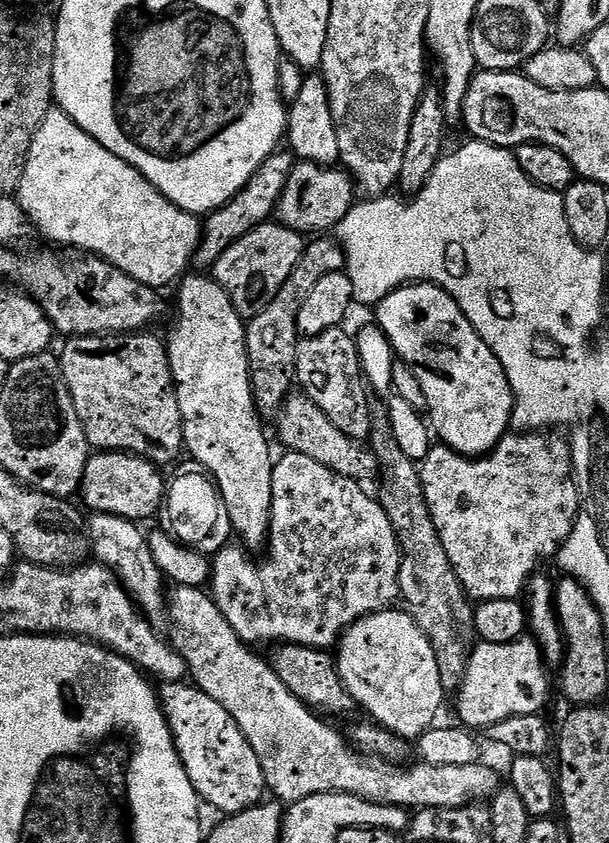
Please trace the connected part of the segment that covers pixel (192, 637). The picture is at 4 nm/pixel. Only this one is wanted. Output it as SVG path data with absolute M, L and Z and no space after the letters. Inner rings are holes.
M175 585L168 597L167 623L172 624L170 643L184 660L187 671L197 688L201 688L214 702L223 706L230 718L238 722L246 742L258 754L258 762L262 762L262 774L267 791L272 792L277 801L291 806L302 798L310 798L314 794L327 792L345 792L375 804L393 804L399 808L419 810L421 808L461 808L467 804L491 801L500 791L500 776L485 762L477 762L470 766L434 766L416 762L413 768L397 766L387 762L373 762L365 758L347 739L344 740L331 728L327 719L321 718L313 709L307 708L274 674L271 663L259 656L244 643L242 638L226 622L222 610L218 610L216 601L204 588Z

